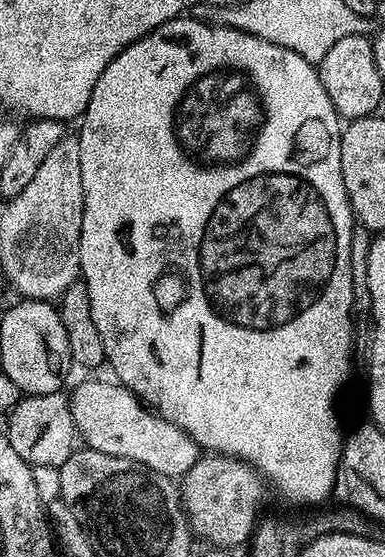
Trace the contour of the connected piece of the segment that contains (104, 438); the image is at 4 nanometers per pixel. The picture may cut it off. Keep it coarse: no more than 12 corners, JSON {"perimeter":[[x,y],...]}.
{"perimeter":[[118,381],[70,392],[90,450],[168,477],[201,448]]}

